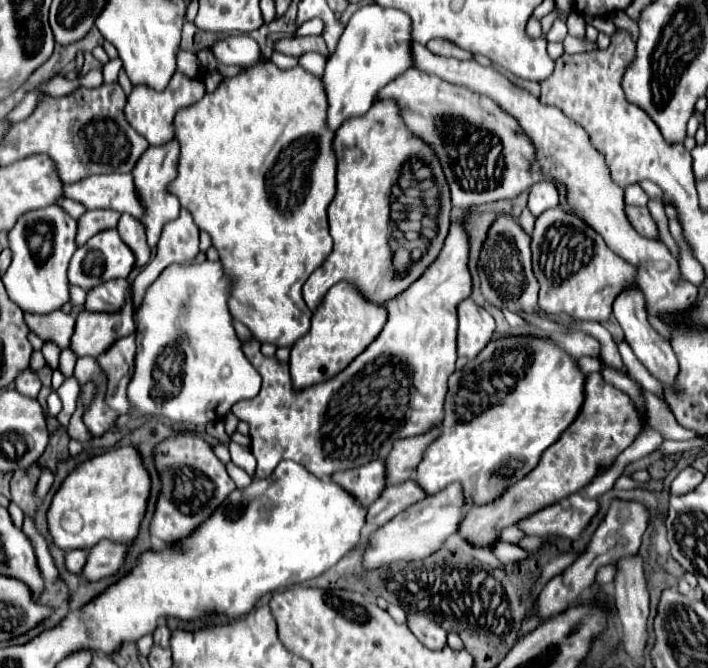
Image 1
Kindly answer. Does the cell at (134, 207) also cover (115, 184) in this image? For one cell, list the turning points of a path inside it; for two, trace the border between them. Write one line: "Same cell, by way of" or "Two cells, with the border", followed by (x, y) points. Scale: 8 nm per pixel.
Same cell, by way of (126, 196)

